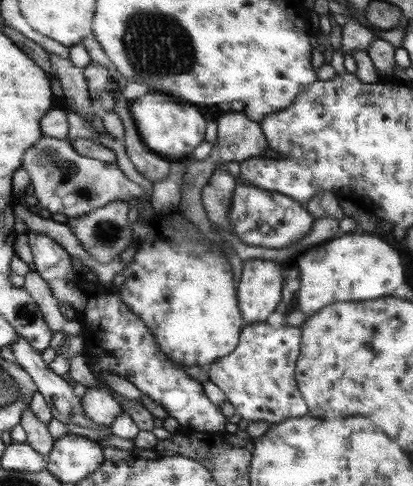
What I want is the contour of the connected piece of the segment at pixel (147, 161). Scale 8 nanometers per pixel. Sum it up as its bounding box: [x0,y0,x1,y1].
[114,90,171,184]

